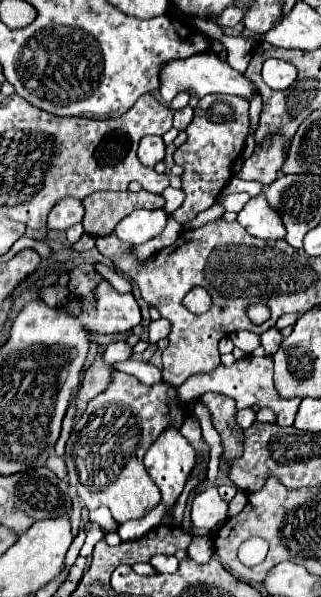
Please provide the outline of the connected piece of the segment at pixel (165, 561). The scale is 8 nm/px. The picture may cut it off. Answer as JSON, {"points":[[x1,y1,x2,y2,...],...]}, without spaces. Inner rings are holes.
{"points":[[153,555,149,559,149,563,157,573,175,573,179,567,179,561,175,557,169,557,169,555]]}

